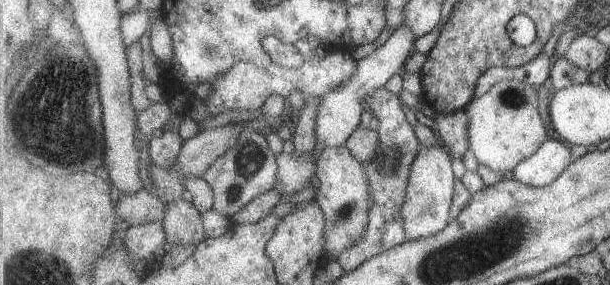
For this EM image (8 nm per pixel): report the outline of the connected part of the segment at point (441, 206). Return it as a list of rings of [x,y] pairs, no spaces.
[[[443,145],[426,147],[422,146],[418,157],[414,160],[410,176],[407,196],[403,205],[402,215],[405,221],[408,240],[417,240],[439,234],[451,222],[451,207],[455,196],[456,174],[452,169],[452,155]]]

